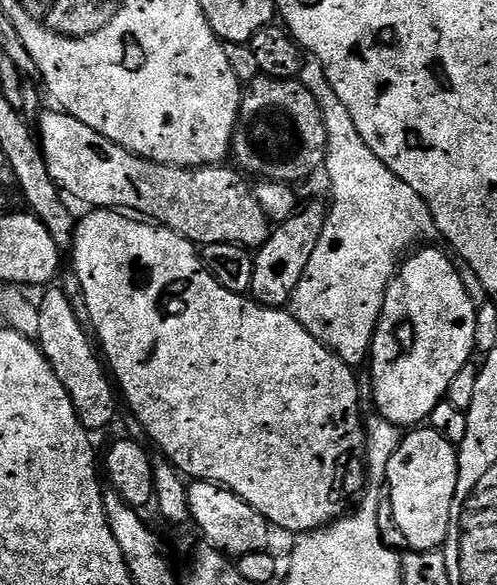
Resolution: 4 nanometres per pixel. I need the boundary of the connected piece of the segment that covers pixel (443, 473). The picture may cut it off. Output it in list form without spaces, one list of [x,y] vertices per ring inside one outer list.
[[[429,426],[416,427],[400,439],[397,450],[389,458],[385,487],[391,491],[391,516],[395,519],[395,528],[403,535],[410,551],[434,552],[446,544],[458,477],[456,445],[445,442],[445,438]]]

